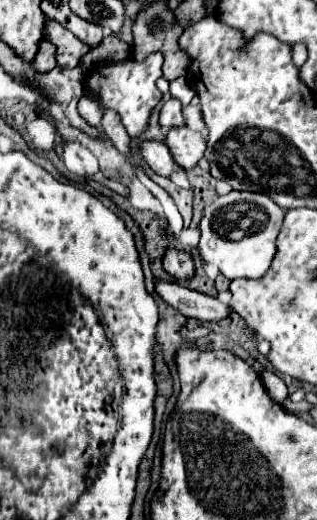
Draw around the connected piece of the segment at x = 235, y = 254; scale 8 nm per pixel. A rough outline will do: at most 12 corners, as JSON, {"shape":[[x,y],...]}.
{"shape":[[255,191],[215,199],[201,257],[227,279],[263,277],[285,209]]}

